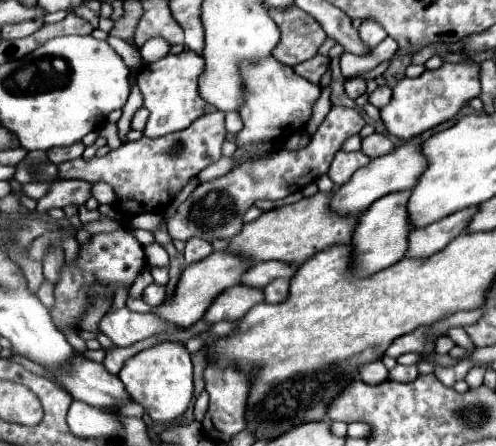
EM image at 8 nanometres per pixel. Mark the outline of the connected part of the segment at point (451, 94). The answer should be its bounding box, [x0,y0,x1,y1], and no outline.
[380,61,480,141]

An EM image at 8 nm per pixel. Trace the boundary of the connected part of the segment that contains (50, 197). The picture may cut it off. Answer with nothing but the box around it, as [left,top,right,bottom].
[36,179,92,213]

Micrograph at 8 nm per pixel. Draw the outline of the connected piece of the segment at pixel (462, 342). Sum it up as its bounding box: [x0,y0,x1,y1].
[445,327,474,349]

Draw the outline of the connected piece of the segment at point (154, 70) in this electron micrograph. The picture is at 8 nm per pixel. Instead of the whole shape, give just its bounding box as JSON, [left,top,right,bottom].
[138,51,206,137]

